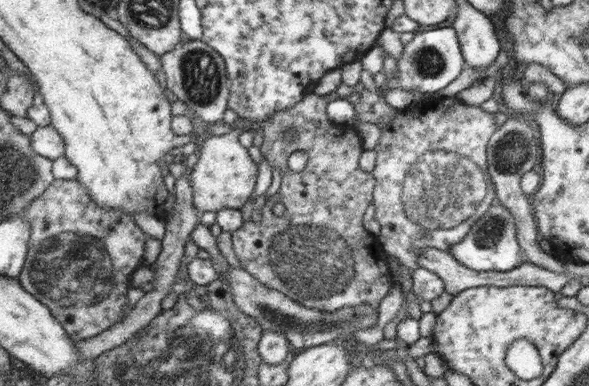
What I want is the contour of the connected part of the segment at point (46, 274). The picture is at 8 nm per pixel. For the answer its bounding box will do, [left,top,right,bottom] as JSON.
[18,179,149,340]

